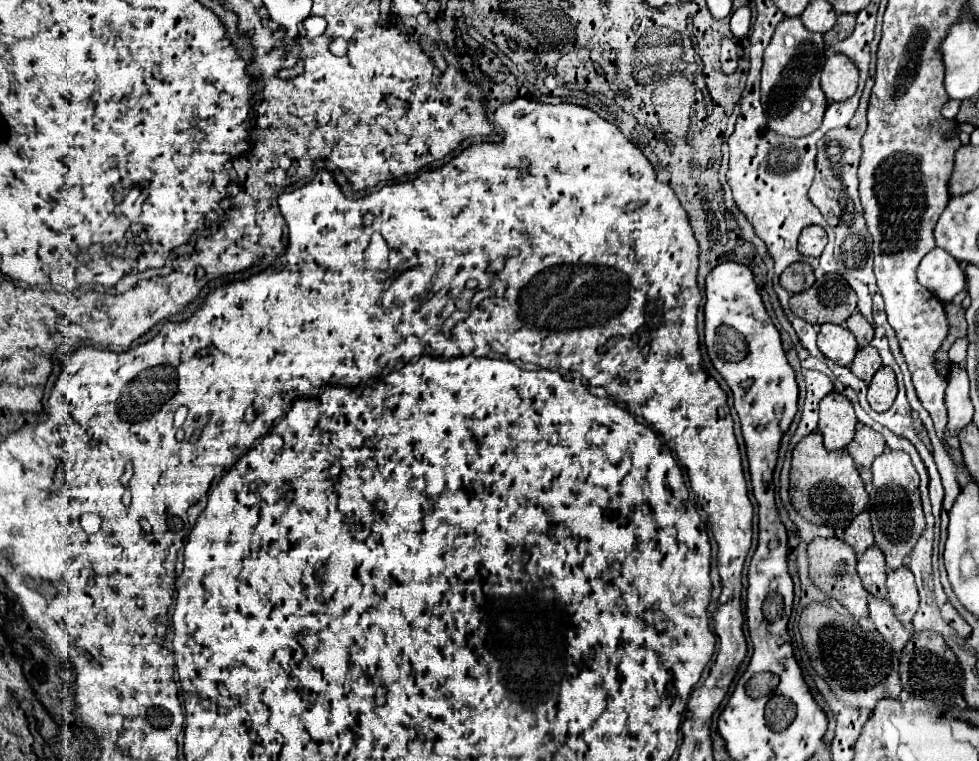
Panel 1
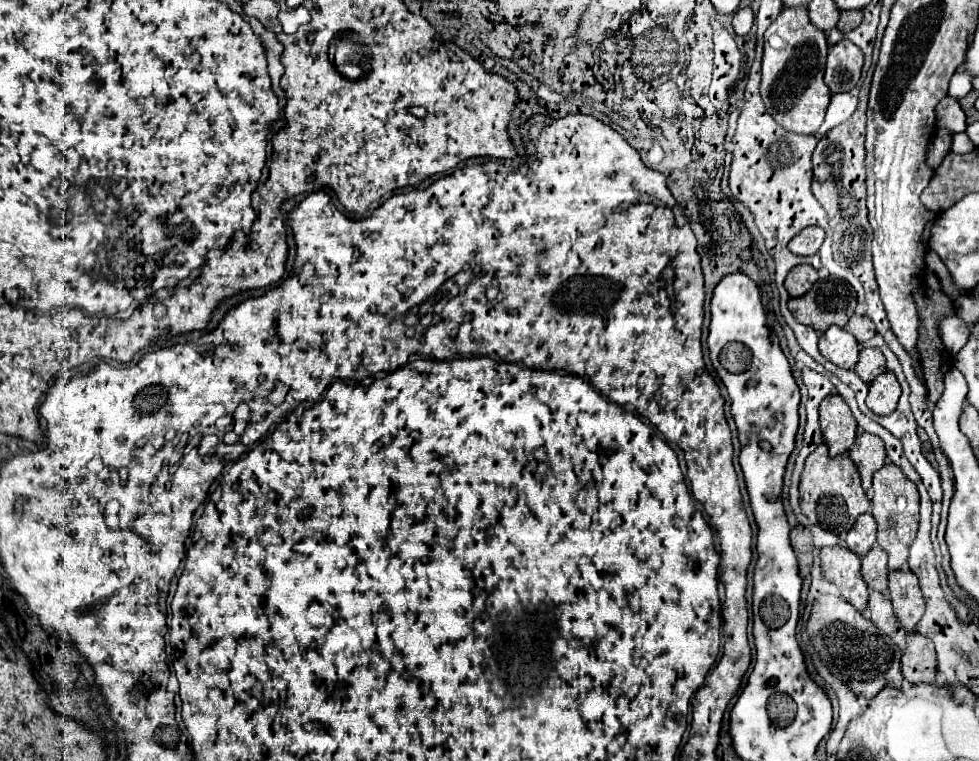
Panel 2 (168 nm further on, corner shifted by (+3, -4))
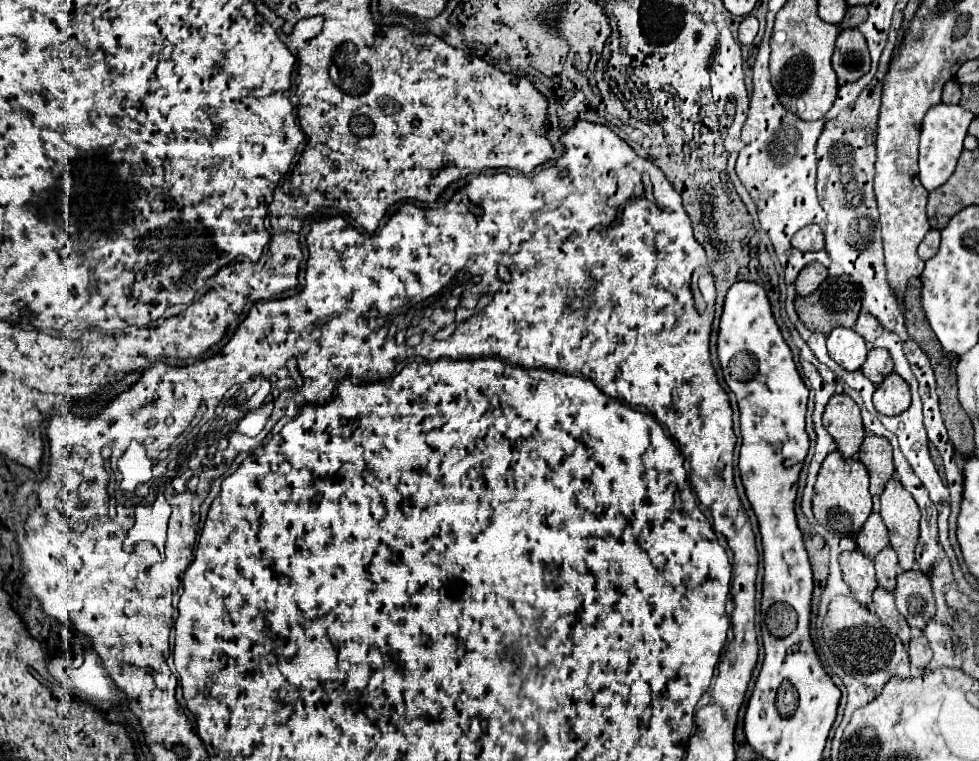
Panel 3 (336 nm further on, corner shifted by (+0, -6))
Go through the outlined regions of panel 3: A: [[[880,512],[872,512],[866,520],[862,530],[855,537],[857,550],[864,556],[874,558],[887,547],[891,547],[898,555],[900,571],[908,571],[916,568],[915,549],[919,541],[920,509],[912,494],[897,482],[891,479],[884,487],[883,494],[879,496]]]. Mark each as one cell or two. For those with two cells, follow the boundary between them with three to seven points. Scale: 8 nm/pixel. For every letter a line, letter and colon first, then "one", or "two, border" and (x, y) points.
A: two, border (879, 512), (888, 533), (889, 546)

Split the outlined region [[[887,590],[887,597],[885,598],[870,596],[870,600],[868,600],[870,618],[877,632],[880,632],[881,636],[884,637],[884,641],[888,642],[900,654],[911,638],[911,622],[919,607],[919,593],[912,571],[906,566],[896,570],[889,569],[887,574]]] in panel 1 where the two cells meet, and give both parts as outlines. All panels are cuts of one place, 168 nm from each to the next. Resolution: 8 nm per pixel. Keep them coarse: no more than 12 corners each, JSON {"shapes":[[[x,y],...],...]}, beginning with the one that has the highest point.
{"shapes":[[[906,566],[889,569],[887,599],[905,627],[919,607],[915,576]],[[870,596],[870,618],[900,654],[912,630],[898,621],[887,597]]]}

